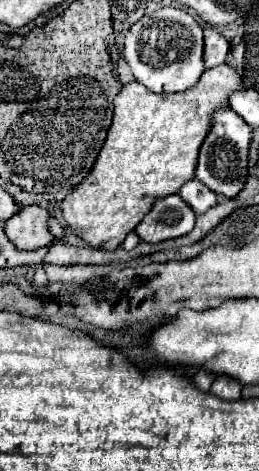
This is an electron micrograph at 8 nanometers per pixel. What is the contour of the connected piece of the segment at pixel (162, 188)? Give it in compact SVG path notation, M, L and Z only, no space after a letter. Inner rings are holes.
M227 64L205 70L193 88L179 94L153 94L139 82L125 84L115 96L113 122L93 172L61 202L69 230L93 248L119 248L155 198L175 194L181 184L195 178L197 152L209 132L213 112L219 106L229 106L227 98L237 88L241 88L241 78Z

